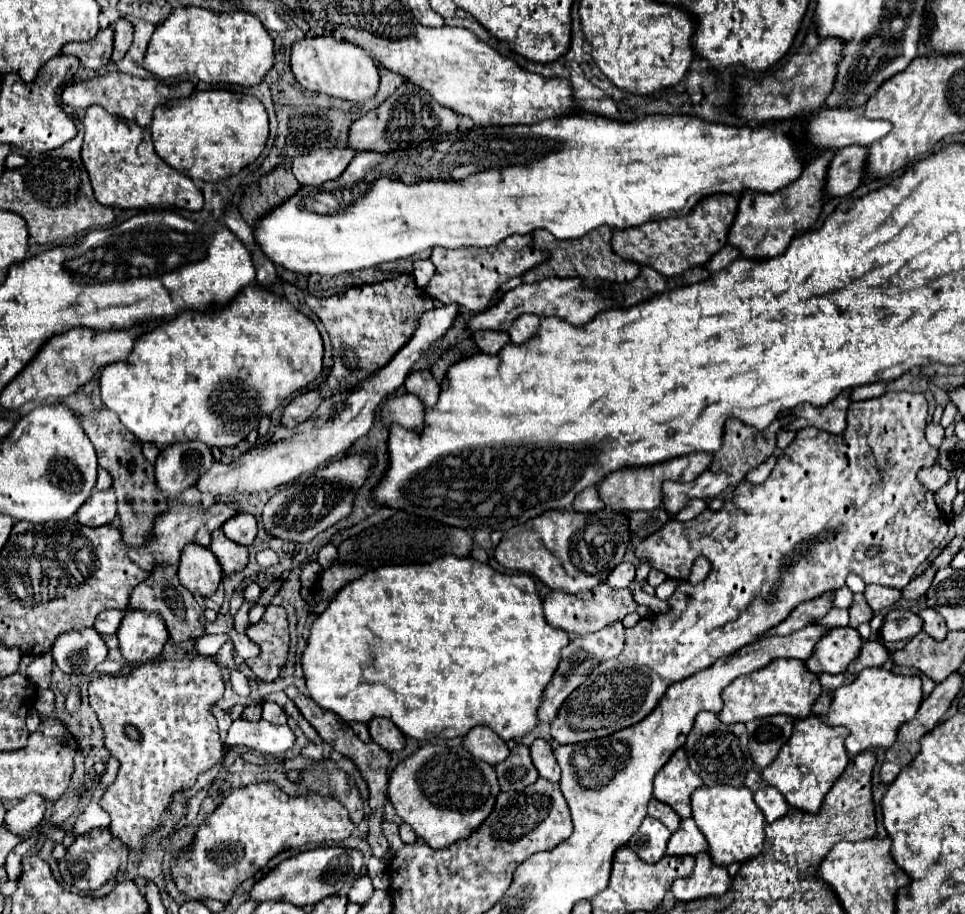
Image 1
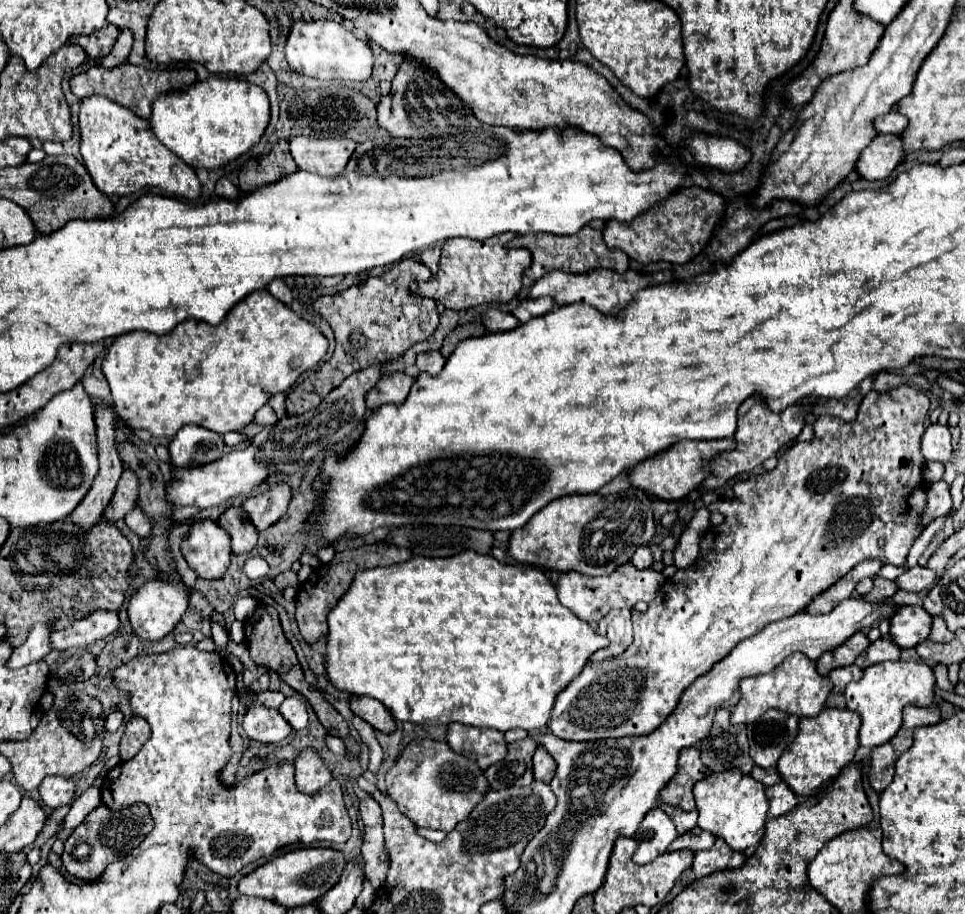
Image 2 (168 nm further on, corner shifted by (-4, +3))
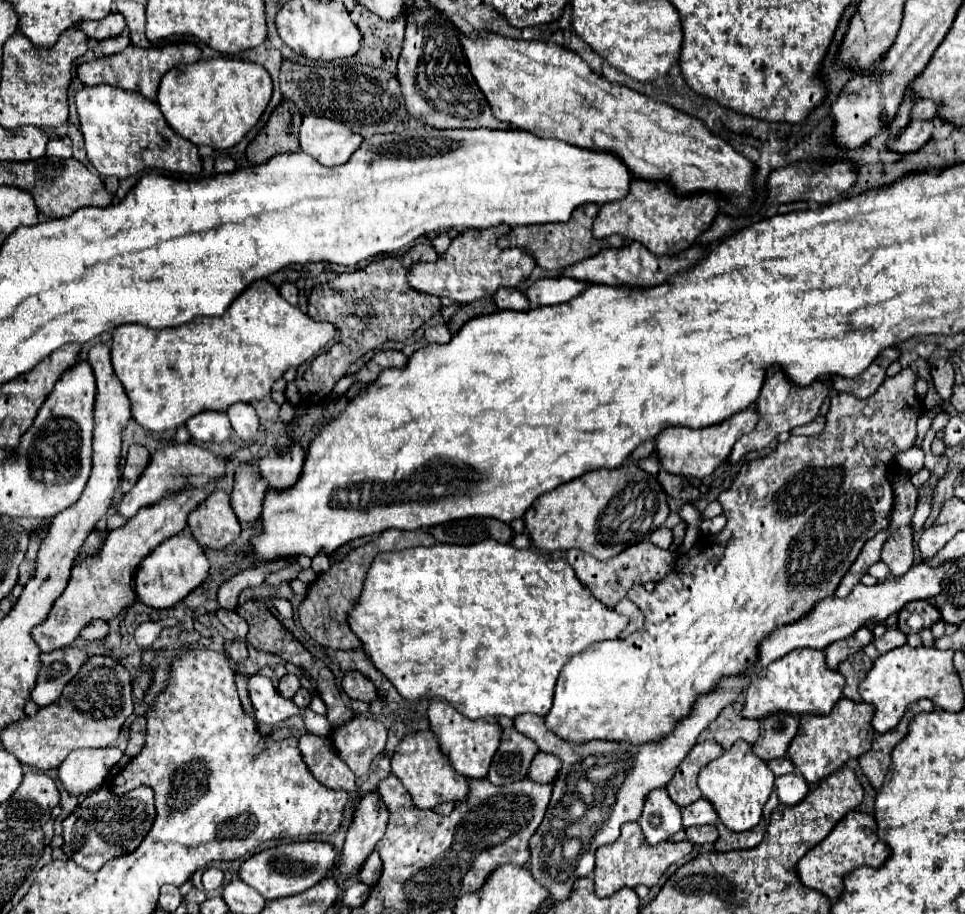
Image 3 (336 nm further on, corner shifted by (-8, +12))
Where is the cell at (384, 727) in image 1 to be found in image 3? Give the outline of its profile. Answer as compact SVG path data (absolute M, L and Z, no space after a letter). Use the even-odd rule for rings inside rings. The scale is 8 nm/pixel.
M349 670L343 674L341 686L349 698L363 700L363 702L373 702L377 698L377 688L375 684L363 676L359 670Z

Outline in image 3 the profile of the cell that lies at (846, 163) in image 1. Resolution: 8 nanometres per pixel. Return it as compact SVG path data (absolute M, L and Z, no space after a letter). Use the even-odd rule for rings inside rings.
M913 120L909 128L901 132L901 140L897 140L897 144L887 144L887 148L893 152L901 152L901 154L917 152L923 144L931 140L931 132L933 132L931 120Z

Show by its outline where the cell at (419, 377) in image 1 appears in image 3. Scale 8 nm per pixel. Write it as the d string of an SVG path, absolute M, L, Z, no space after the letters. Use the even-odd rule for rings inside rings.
M437 324L425 330L425 340L431 344L447 344L451 340L451 332L447 324Z

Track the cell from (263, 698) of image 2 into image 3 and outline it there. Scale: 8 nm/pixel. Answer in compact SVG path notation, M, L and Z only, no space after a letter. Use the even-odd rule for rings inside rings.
M285 674L285 676L281 678L281 682L279 682L279 694L281 694L283 698L287 698L287 700L291 700L291 698L297 694L299 688L301 688L301 680L299 680L299 676L295 676L295 674Z

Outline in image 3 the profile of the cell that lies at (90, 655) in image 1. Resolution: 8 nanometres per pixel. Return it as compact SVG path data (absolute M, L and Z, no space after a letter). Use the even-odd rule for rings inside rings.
M61 648L41 654L41 670L35 688L31 690L31 700L37 706L49 706L49 702L55 702L85 660L87 652L79 648Z

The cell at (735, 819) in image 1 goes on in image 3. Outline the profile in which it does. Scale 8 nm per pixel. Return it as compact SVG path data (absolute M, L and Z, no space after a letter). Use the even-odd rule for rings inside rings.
M737 740L733 748L725 750L723 756L707 764L699 774L699 788L703 792L703 798L707 798L719 814L719 820L731 828L733 832L745 832L759 824L761 810L767 798L773 792L773 772L769 770L767 762L757 758L745 740Z

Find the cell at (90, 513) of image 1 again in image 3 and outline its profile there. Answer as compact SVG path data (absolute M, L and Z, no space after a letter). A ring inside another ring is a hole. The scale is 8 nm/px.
M133 444L129 448L129 454L127 454L127 462L125 462L125 468L123 468L123 480L121 480L121 492L127 492L135 486L137 478L141 476L141 472L147 468L149 464L149 452L145 446L141 444Z

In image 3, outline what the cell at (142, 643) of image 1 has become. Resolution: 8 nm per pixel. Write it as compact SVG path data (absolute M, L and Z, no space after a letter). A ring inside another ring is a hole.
M189 532L175 534L167 540L163 540L139 566L135 574L135 588L137 598L153 608L171 608L179 600L183 600L193 588L197 588L209 572L209 560L203 552L203 548L197 544L197 540Z

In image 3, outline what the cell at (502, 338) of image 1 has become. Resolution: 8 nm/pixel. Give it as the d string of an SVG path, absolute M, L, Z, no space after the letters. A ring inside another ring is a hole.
M501 286L497 292L495 292L495 304L499 310L527 310L529 308L529 300L525 298L525 294L519 290L519 288L505 288Z

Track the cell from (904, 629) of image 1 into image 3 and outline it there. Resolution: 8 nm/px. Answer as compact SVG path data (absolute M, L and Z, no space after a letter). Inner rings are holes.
M913 600L913 602L905 604L905 608L899 612L899 630L905 632L905 634L911 634L911 628L907 626L907 616L911 612L917 612L923 618L923 628L933 626L941 618L937 608L931 602L927 602L927 600Z

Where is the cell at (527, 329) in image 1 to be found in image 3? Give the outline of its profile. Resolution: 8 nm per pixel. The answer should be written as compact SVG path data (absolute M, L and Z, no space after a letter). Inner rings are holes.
M545 276L545 278L537 278L525 290L525 294L531 302L531 308L537 308L545 304L569 302L571 298L579 296L587 288L589 284L585 280L575 280L569 276Z

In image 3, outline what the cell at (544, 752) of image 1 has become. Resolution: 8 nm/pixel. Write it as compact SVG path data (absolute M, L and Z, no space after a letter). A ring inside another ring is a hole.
M537 752L527 776L537 784L553 784L559 770L561 770L561 760L557 760L555 756L549 756L545 752Z

